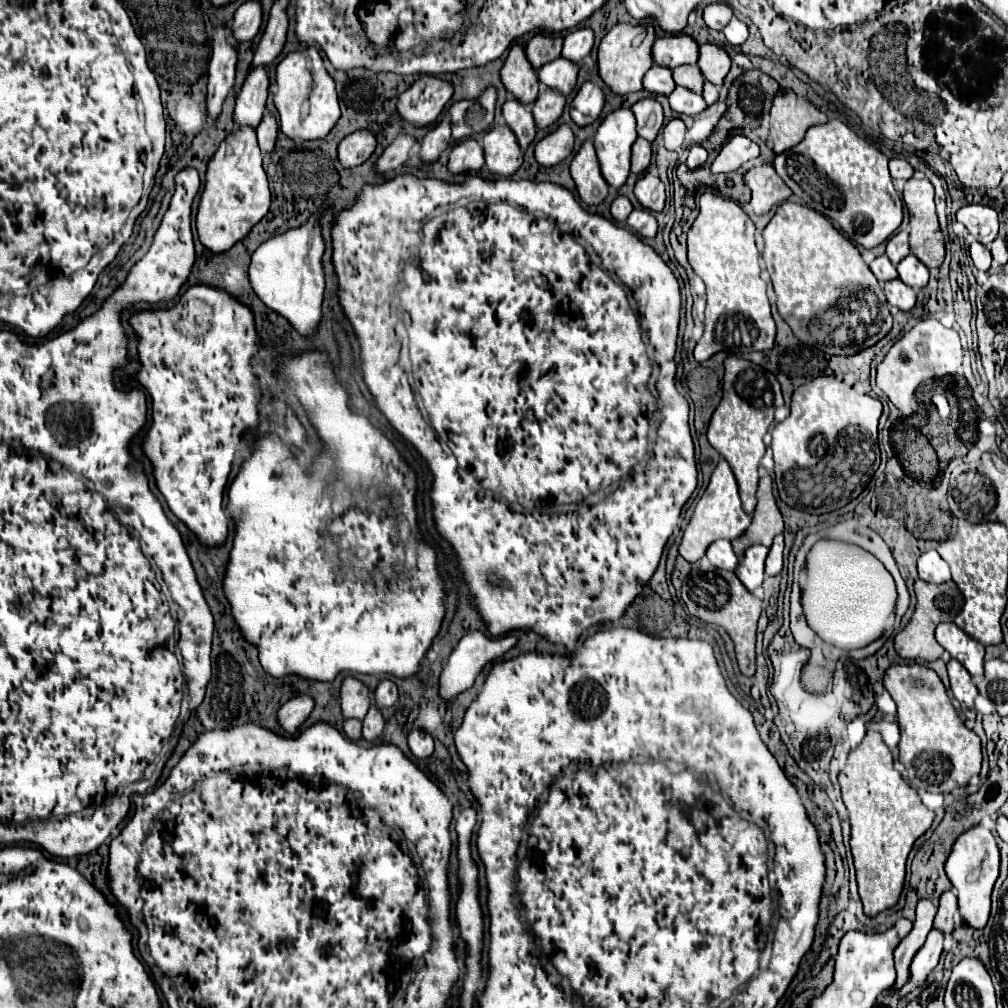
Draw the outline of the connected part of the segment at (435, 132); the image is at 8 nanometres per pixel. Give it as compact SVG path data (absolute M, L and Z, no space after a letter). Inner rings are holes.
M444 118L440 124L436 124L420 142L420 160L424 164L434 164L440 160L442 152L448 148L450 144L450 122L448 118Z

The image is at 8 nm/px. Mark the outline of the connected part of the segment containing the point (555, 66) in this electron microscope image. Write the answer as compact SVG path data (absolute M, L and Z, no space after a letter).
M558 58L558 60L552 60L550 64L542 66L536 74L538 74L538 80L542 84L546 84L546 88L560 92L562 96L568 96L576 86L578 64Z

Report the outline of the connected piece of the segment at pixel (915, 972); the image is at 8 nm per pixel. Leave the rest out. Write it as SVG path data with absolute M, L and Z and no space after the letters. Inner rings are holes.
M932 928L930 934L928 934L926 944L918 950L918 954L916 954L914 960L912 960L908 984L900 990L898 996L890 996L890 992L884 992L882 998L878 1000L878 1004L880 1004L880 1006L890 1006L892 998L900 1000L904 994L912 992L912 990L918 988L918 986L922 986L924 980L926 980L926 976L928 976L928 974L934 970L934 966L938 964L938 958L940 958L940 954L942 954L942 942L944 942L944 932L938 930L938 928Z

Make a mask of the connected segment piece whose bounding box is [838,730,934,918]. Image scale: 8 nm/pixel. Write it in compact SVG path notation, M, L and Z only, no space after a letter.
M868 730L856 750L848 754L838 780L844 804L850 812L850 848L856 866L860 900L864 914L874 918L878 912L892 908L898 902L904 886L906 858L914 842L932 826L934 812L922 804L916 790L902 780L900 772L894 770L892 754L876 730Z

